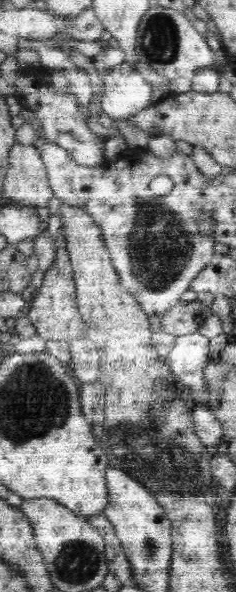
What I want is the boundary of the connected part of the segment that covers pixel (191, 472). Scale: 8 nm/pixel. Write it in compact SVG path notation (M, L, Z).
M62 204L58 210L61 225L65 233L66 249L76 282L76 301L84 323L87 325L86 336L99 350L101 374L99 384L106 390L102 437L99 448L104 450L111 467L117 467L137 479L153 496L161 491L192 493L209 490L213 479L210 467L213 450L204 445L194 432L192 390L183 386L172 372L167 369L164 360L159 359L151 340L153 328L149 324L149 315L140 304L121 285L119 275L109 256L109 249L103 241L99 226L91 215L79 207Z

